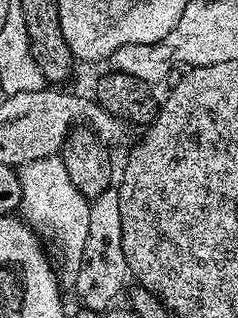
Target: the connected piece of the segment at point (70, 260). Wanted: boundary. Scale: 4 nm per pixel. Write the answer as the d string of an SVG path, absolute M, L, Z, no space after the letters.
M53 158L42 161L44 172L29 172L33 170L18 171L17 177L21 190L21 214L25 222L31 226L49 228L61 248L63 266L62 275L73 280L79 273L81 257L88 235L90 201L71 184L71 180L64 165Z

